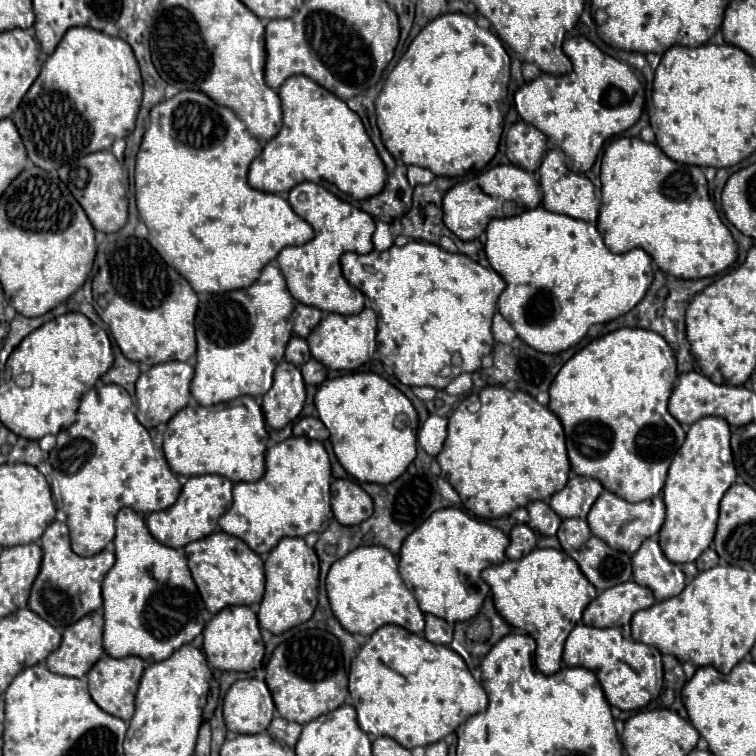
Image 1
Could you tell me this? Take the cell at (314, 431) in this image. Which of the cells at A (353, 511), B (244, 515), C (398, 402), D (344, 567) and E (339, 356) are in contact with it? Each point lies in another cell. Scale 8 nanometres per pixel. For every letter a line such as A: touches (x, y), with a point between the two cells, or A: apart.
A: apart
B: touches (308, 438)
C: touches (324, 424)
D: apart
E: apart

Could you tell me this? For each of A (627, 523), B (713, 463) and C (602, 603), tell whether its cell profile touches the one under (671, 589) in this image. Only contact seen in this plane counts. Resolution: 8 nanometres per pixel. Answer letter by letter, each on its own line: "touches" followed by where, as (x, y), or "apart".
A: touches (642, 543)
B: touches (665, 555)
C: touches (646, 587)

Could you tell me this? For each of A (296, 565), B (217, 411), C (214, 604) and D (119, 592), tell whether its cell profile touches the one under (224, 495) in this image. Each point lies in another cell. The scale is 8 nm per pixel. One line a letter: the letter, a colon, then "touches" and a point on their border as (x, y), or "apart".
A: apart
B: touches (211, 473)
C: touches (200, 538)
D: touches (157, 539)

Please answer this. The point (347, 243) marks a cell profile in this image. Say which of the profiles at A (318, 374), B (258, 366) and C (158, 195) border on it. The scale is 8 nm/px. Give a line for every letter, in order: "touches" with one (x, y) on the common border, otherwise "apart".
A: apart
B: touches (286, 284)
C: touches (302, 219)

